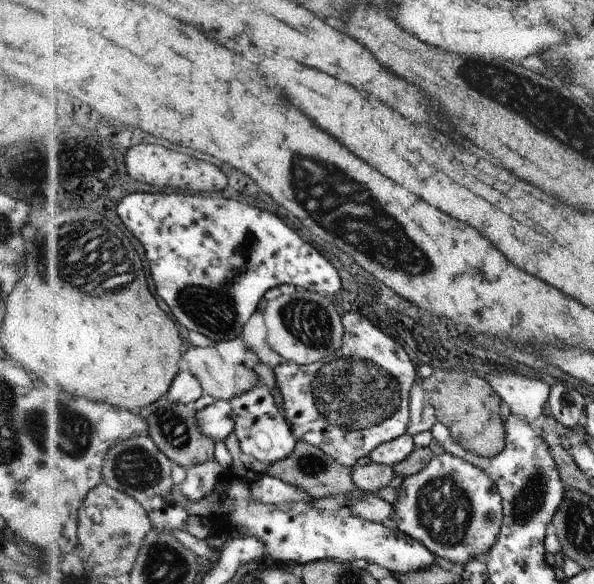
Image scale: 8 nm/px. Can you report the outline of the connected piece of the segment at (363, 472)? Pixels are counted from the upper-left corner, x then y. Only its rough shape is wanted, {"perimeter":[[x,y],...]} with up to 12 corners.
{"perimeter":[[356,463],[350,476],[356,488],[374,495],[396,475],[391,466]]}

